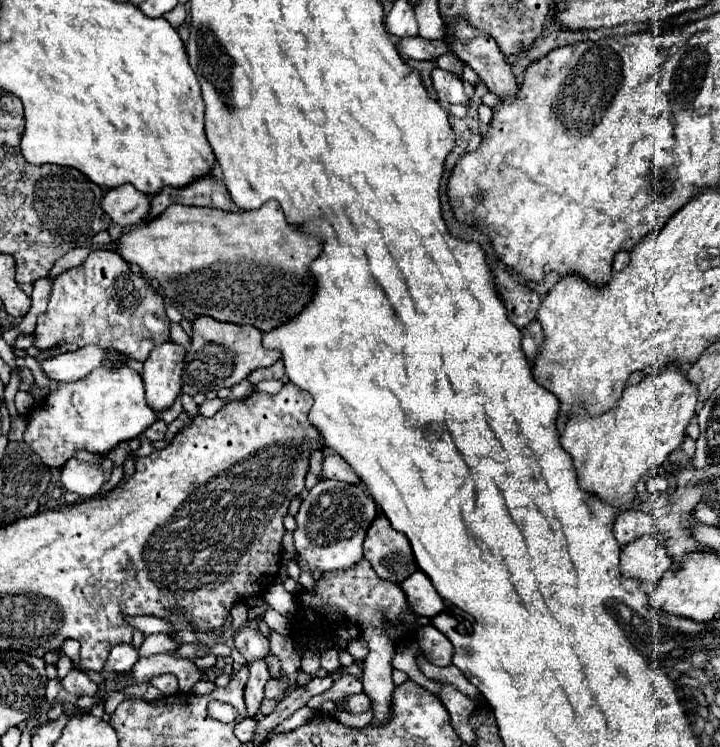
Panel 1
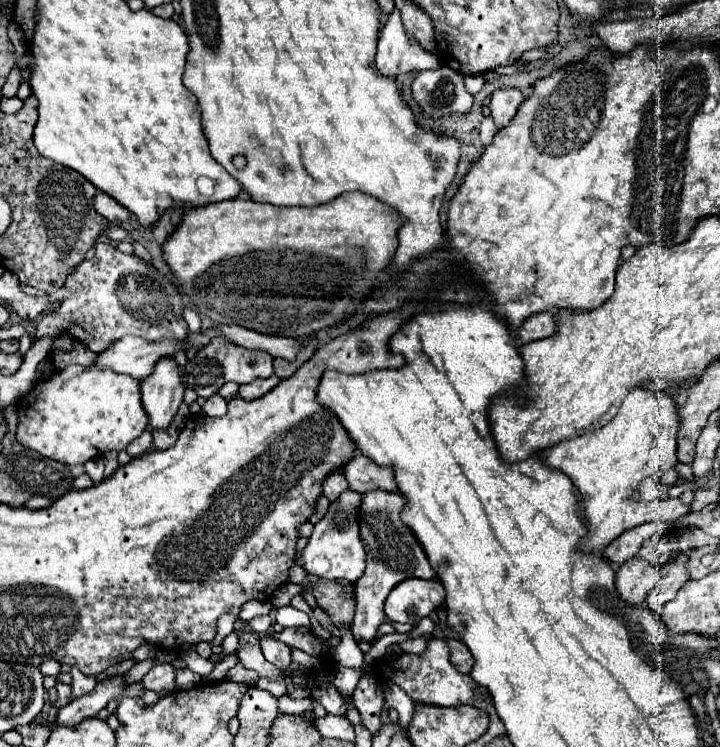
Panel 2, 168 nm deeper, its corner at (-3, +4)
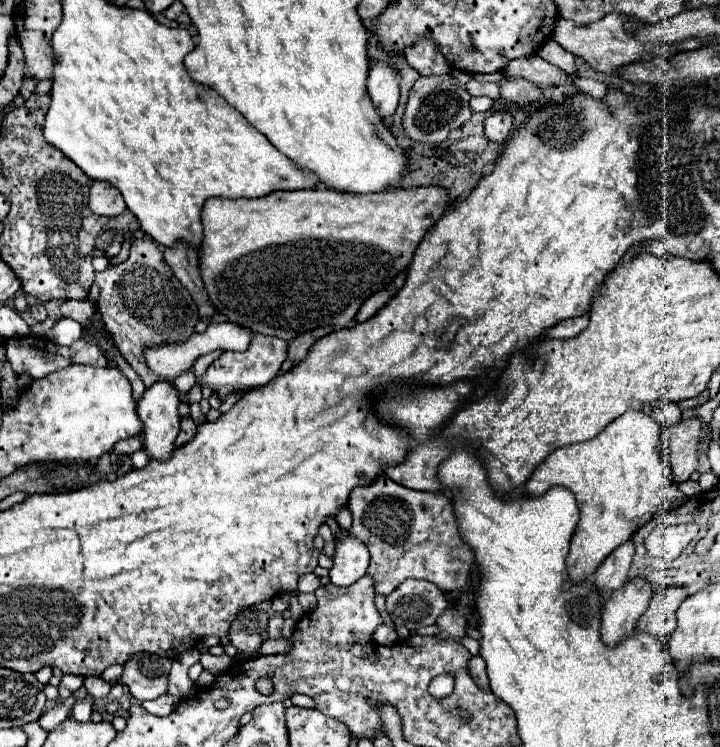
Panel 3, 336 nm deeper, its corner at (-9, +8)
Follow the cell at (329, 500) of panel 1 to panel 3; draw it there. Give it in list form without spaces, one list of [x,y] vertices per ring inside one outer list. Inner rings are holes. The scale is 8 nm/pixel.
[[[339,528],[339,534],[333,538],[335,552],[331,556],[333,566],[329,568],[329,580],[335,586],[349,586],[367,574],[369,550],[355,538],[349,530]]]

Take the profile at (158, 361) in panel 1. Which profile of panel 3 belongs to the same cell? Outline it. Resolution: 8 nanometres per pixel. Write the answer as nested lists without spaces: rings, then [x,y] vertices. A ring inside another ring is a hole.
[[[157,380],[141,396],[141,400],[137,404],[137,414],[143,422],[143,446],[149,454],[149,458],[165,460],[165,458],[169,458],[171,450],[175,448],[173,442],[175,442],[175,436],[179,434],[179,420],[181,420],[179,404],[181,404],[179,392],[173,386],[173,382],[169,382],[169,380]]]

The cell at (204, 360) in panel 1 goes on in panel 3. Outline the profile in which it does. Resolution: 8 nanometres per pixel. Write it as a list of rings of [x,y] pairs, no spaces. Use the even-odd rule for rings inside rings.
[[[255,334],[253,342],[251,342],[251,348],[247,348],[245,352],[231,352],[231,350],[223,352],[207,368],[207,372],[199,378],[199,384],[209,386],[223,400],[233,390],[243,390],[243,388],[255,388],[255,386],[269,384],[279,374],[279,368],[281,368],[285,358],[287,358],[287,342],[285,340],[279,340],[277,336],[257,336]]]

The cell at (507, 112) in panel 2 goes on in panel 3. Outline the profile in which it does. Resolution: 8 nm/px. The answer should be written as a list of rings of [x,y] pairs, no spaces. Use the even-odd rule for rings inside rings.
[[[505,108],[495,110],[487,120],[485,120],[485,134],[493,142],[505,142],[511,134],[513,128],[513,112]]]

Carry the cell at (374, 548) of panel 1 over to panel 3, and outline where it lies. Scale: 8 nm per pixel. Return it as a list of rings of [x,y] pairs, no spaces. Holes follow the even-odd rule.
[[[379,476],[365,486],[353,488],[347,504],[353,512],[351,534],[359,536],[371,552],[367,574],[375,580],[377,594],[391,594],[407,578],[433,582],[443,592],[459,590],[467,584],[473,552],[459,536],[449,496],[411,490],[387,476]]]

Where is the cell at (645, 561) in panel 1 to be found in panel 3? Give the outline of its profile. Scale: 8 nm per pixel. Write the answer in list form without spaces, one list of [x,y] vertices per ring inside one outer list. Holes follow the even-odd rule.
[[[631,578],[619,590],[615,590],[605,602],[601,616],[603,642],[615,646],[623,636],[635,630],[637,620],[649,608],[653,586],[645,578]]]

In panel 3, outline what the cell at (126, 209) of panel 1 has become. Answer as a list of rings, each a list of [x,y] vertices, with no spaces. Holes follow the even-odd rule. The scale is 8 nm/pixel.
[[[93,182],[89,202],[91,212],[97,212],[99,216],[119,216],[127,210],[119,190],[107,182]]]

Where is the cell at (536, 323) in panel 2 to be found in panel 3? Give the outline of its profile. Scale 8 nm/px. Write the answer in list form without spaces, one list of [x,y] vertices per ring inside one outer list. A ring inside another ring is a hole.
[[[585,314],[585,316],[579,316],[579,318],[567,318],[567,320],[561,320],[559,324],[555,324],[555,326],[551,326],[551,328],[547,328],[545,332],[543,332],[543,336],[545,338],[573,338],[573,336],[577,336],[585,326],[589,324],[589,316]]]

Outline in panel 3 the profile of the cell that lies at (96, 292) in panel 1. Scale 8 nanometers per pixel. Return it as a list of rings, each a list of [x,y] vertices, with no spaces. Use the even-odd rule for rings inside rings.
[[[151,238],[135,240],[129,258],[121,264],[109,264],[103,272],[97,272],[95,284],[101,290],[99,302],[95,304],[97,314],[105,324],[109,338],[141,376],[145,386],[151,386],[153,380],[157,380],[159,376],[147,372],[141,348],[143,344],[163,344],[171,340],[183,340],[183,336],[191,336],[199,320],[199,312],[191,294],[175,278],[171,266],[163,258],[161,246]]]

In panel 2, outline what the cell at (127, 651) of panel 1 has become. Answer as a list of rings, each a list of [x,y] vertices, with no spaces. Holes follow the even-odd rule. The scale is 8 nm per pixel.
[[[71,670],[71,674],[73,674],[73,684],[71,684],[71,690],[73,690],[73,692],[71,692],[71,698],[69,698],[69,700],[81,698],[81,696],[93,692],[93,689],[97,685],[93,676],[85,676],[85,674],[81,674],[79,670]]]

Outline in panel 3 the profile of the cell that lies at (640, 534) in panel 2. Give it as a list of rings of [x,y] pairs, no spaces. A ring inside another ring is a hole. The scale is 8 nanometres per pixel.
[[[627,540],[625,544],[621,544],[619,548],[615,548],[615,550],[603,560],[603,564],[597,568],[593,584],[595,584],[601,592],[617,590],[617,588],[627,580],[627,572],[629,572],[633,554],[635,554],[635,544],[633,544],[633,540]]]

